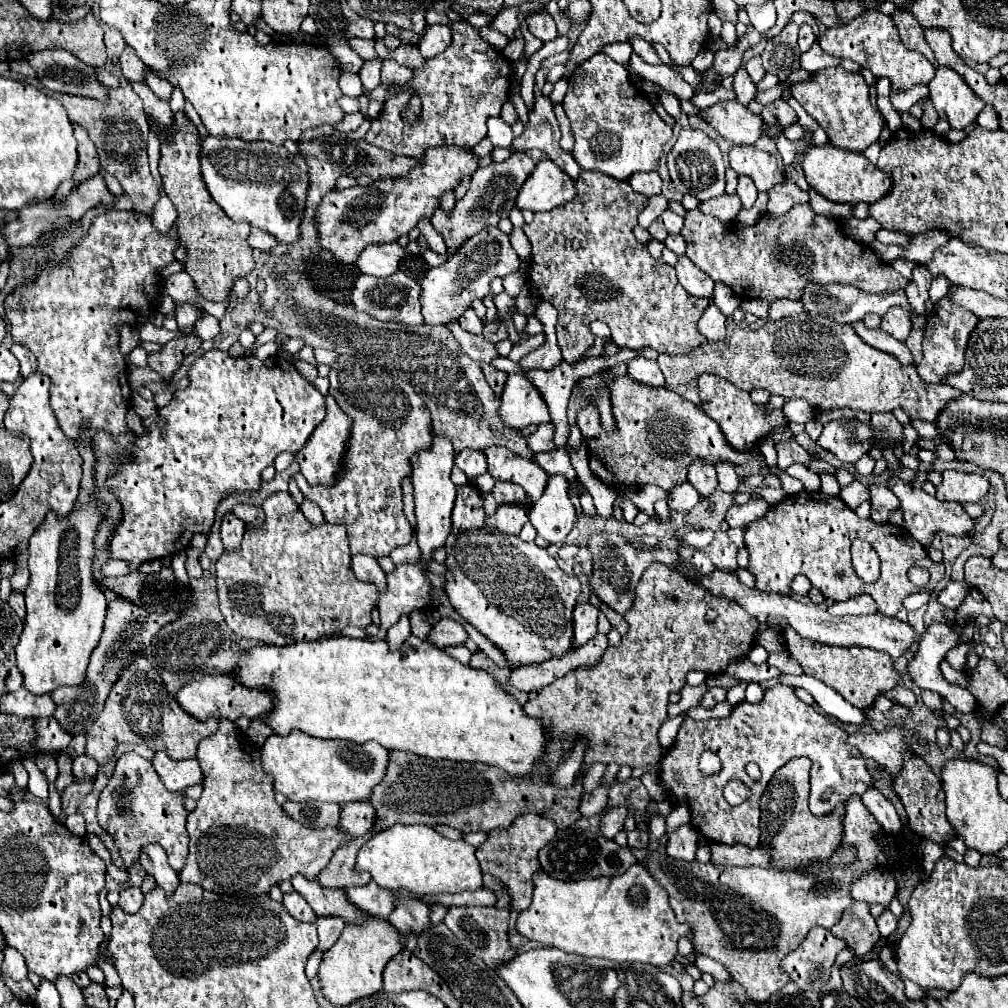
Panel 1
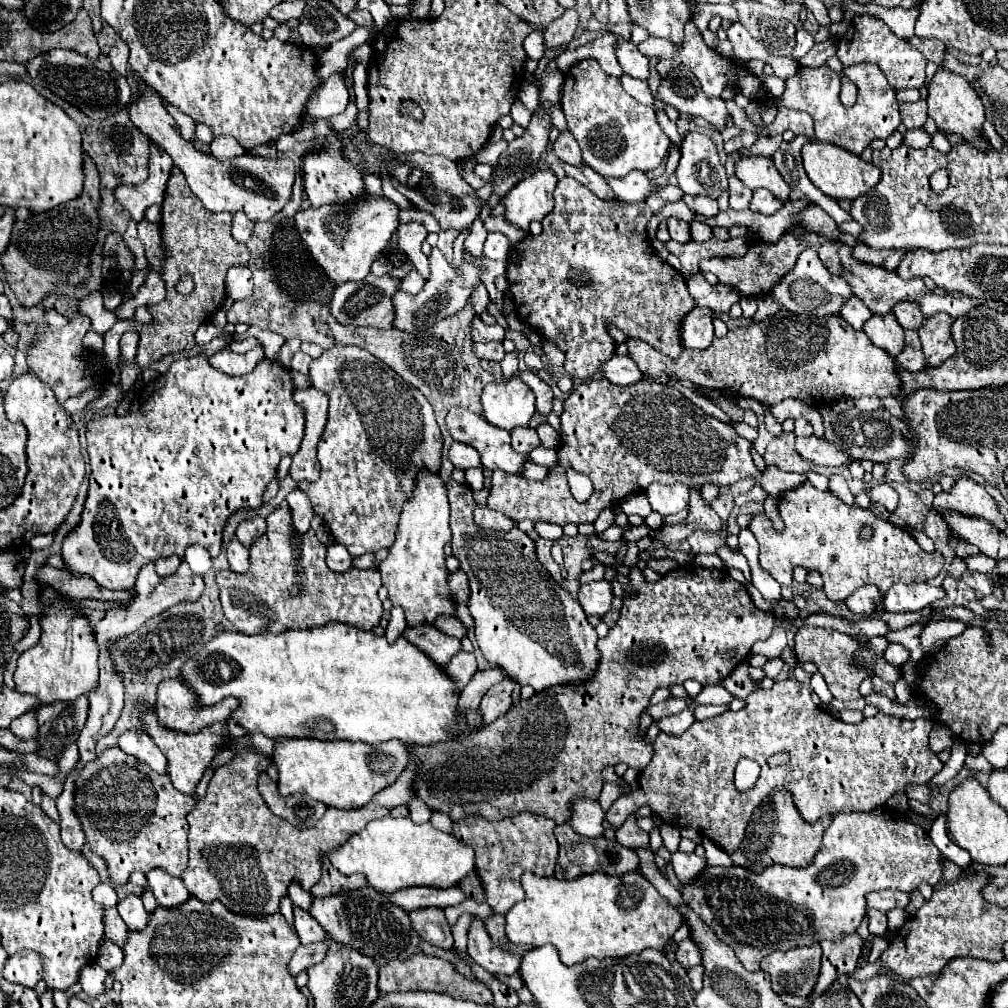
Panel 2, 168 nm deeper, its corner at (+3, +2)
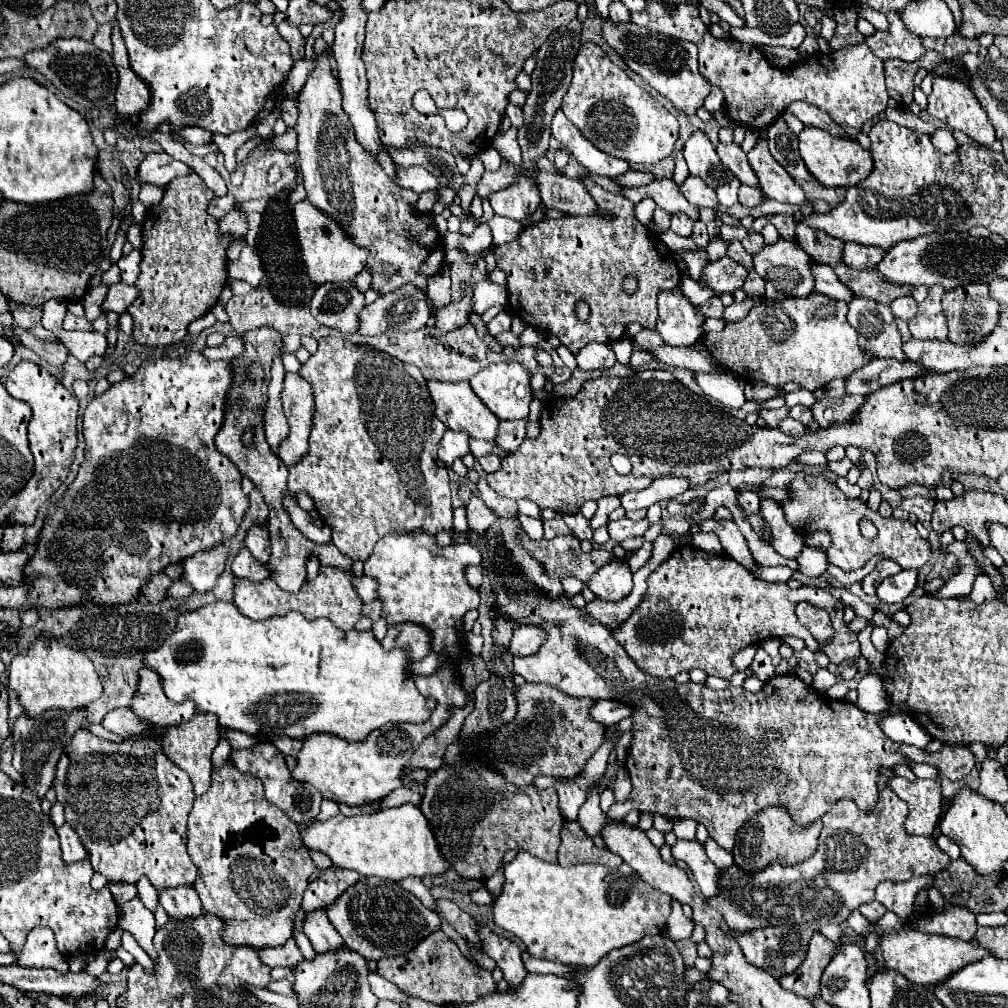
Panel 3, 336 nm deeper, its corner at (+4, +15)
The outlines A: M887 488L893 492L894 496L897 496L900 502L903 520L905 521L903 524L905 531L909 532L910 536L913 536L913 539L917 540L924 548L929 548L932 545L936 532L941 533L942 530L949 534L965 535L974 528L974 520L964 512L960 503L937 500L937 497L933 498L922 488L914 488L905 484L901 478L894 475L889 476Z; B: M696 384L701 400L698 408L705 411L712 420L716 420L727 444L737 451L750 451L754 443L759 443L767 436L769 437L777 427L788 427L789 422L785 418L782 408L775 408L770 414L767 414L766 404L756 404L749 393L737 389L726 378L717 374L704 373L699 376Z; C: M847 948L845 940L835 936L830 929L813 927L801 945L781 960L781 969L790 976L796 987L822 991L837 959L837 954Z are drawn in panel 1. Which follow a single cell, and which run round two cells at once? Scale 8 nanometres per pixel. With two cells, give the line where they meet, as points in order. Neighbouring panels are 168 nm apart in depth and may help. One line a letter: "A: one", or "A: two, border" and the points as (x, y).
A: one
B: one
C: one

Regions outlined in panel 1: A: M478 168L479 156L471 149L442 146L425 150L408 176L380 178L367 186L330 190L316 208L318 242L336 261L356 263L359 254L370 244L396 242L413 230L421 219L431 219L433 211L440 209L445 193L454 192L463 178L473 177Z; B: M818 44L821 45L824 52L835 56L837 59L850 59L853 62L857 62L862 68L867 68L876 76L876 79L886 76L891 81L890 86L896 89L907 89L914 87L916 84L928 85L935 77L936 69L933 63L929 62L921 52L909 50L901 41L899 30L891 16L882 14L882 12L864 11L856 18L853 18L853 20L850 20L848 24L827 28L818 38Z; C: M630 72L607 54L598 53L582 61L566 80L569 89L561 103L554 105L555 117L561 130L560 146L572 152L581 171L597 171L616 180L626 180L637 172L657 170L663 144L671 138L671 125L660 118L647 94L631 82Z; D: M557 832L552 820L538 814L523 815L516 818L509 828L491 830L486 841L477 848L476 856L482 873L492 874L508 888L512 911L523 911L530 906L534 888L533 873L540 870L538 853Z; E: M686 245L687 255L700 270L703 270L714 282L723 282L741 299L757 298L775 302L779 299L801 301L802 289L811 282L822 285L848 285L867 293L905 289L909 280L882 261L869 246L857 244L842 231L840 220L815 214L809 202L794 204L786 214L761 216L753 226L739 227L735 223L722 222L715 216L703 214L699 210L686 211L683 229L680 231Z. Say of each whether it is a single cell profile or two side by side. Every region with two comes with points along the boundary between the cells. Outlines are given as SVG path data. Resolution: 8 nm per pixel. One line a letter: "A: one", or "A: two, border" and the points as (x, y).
A: one
B: one
C: two, border (562, 104), (561, 106), (568, 119), (573, 136), (572, 151)
D: one
E: one

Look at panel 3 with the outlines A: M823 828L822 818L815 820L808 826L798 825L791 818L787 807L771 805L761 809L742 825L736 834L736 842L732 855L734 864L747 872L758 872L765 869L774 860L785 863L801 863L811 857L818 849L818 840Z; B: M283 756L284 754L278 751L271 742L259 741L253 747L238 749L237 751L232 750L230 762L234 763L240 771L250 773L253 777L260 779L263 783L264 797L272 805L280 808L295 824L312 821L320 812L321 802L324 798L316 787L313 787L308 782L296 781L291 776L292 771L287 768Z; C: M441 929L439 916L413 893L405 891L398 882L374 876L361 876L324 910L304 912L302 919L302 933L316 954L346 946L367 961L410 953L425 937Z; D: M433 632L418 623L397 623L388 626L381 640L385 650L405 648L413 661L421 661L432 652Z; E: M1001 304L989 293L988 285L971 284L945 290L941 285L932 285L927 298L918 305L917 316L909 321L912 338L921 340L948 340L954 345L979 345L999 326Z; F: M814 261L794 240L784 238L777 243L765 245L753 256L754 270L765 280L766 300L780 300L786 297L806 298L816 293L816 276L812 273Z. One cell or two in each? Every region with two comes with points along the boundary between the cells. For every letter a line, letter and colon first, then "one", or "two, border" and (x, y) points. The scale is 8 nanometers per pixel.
A: one
B: one
C: two, border (324, 910), (323, 912), (328, 921), (336, 930), (344, 945)
D: one
E: two, border (946, 290), (941, 297), (941, 308), (946, 321), (948, 339)
F: one

